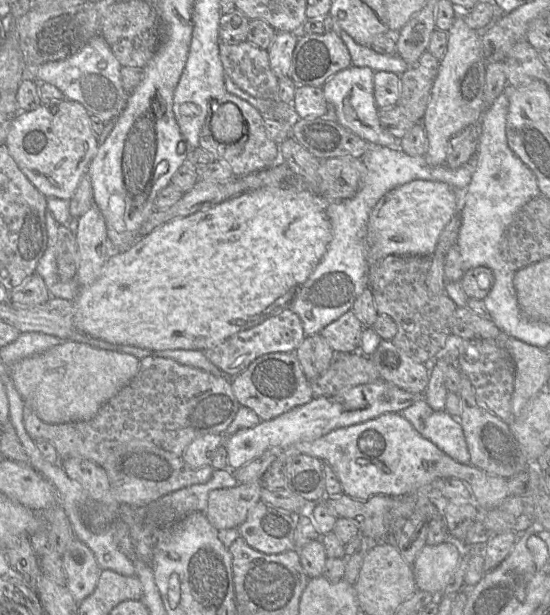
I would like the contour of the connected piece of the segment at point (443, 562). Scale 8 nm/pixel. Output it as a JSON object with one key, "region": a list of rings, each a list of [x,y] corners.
{"region":[[[448,541],[425,545],[413,563],[417,589],[434,596],[442,593],[459,563],[458,547]]]}

